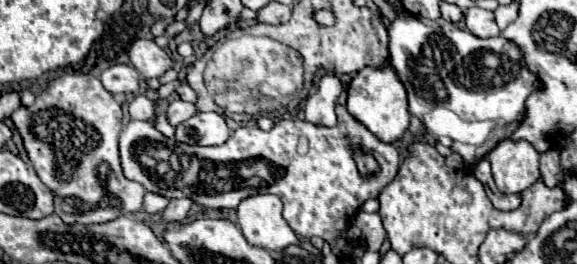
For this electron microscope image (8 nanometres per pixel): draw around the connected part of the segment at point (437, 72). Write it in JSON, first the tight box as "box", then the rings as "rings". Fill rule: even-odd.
{"box":[388,16,530,166],"rings":[[[398,16],[392,26],[388,28],[388,36],[390,36],[390,64],[396,68],[398,76],[402,78],[406,90],[408,90],[408,108],[410,114],[424,118],[428,112],[432,112],[436,106],[444,106],[452,112],[456,112],[462,120],[466,122],[474,122],[474,120],[492,120],[496,122],[496,126],[492,128],[492,132],[488,134],[486,142],[482,146],[472,146],[472,144],[462,144],[462,142],[450,142],[448,146],[458,152],[464,162],[468,166],[472,166],[478,158],[484,158],[490,148],[496,146],[496,142],[508,138],[516,126],[508,126],[508,124],[518,124],[520,120],[526,118],[526,98],[530,94],[530,90],[526,86],[518,86],[522,84],[520,80],[512,80],[508,78],[508,60],[514,60],[510,56],[518,56],[520,48],[510,42],[504,36],[494,36],[494,38],[478,38],[472,32],[462,32],[462,30],[450,30],[450,28],[442,28],[442,26],[426,26],[420,20],[412,18],[412,16]]]}

